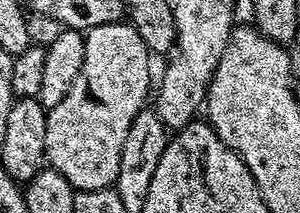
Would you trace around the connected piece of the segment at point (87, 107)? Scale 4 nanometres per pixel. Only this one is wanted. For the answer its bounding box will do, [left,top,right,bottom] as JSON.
[45,21,151,192]

